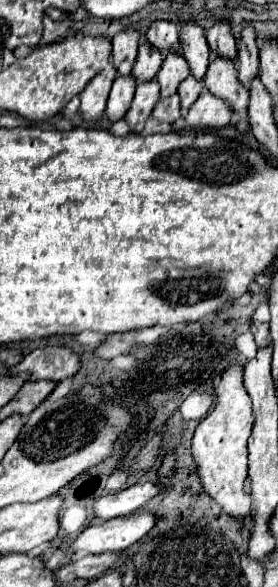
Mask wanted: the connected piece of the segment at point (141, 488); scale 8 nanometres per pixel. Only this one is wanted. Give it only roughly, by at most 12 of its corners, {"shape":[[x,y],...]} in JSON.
{"shape":[[139,482],[101,496],[95,522],[127,516],[159,492],[155,482]]}

